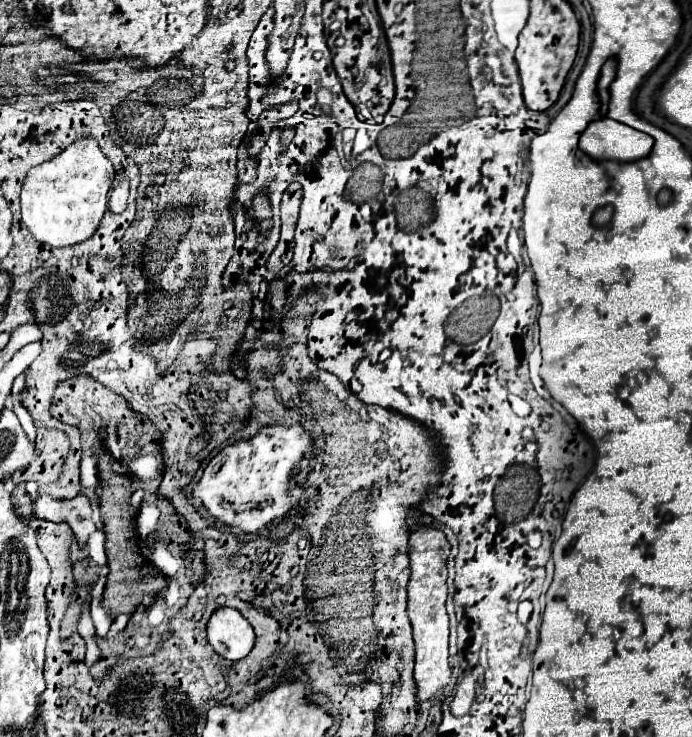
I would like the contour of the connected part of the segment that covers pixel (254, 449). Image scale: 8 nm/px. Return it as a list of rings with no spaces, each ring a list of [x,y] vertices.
[[[296,424],[296,426],[268,426],[268,428],[262,428],[260,434],[256,434],[252,440],[236,442],[236,444],[224,448],[218,456],[214,456],[210,460],[210,464],[206,466],[198,486],[194,488],[194,496],[202,500],[204,508],[216,520],[222,520],[228,526],[240,528],[244,534],[258,532],[268,522],[272,522],[278,516],[284,516],[290,508],[294,508],[296,502],[306,492],[306,488],[302,488],[298,484],[296,486],[290,484],[290,470],[310,454],[312,454],[312,438],[304,432],[304,428],[300,424]]]

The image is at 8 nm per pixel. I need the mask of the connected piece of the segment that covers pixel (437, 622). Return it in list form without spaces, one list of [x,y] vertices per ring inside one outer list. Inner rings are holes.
[[[422,526],[410,534],[408,558],[410,558],[410,580],[408,580],[408,616],[414,630],[416,644],[416,668],[414,678],[418,684],[418,702],[430,700],[432,696],[442,694],[450,680],[448,666],[448,614],[446,614],[446,576],[448,576],[448,554],[450,542],[444,532],[438,528]]]

